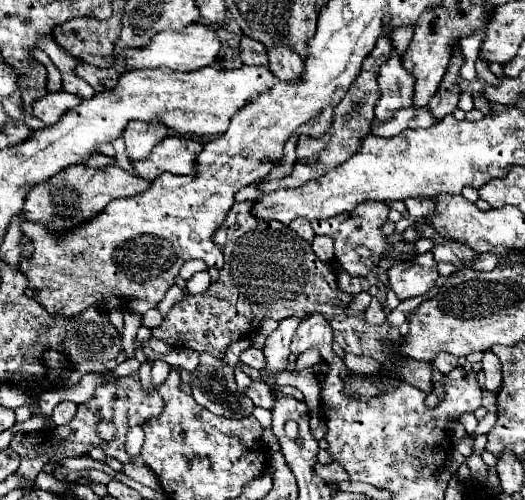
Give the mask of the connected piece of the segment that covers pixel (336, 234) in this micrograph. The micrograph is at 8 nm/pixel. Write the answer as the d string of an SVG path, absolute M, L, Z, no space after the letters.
M364 202L358 204L352 212L342 212L334 218L326 218L326 220L314 220L312 228L316 234L324 234L334 238L334 250L336 250L336 262L350 274L350 276L358 276L358 274L366 274L370 272L370 268L374 268L382 256L386 256L390 244L384 240L382 234L382 224L386 222L390 212L388 204L382 202Z

